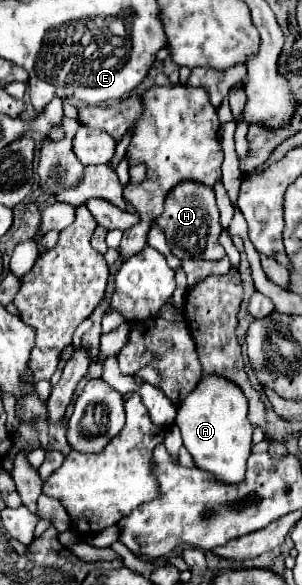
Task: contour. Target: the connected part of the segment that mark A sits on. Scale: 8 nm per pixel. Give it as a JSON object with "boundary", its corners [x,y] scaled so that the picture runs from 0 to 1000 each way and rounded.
{"boundary":[[[675,643],[649,663],[589,694],[576,725],[596,732],[609,762],[636,776],[656,800],[702,807],[722,821],[801,824],[815,786],[834,766],[834,725],[821,718],[821,687],[801,667],[735,643]]]}

